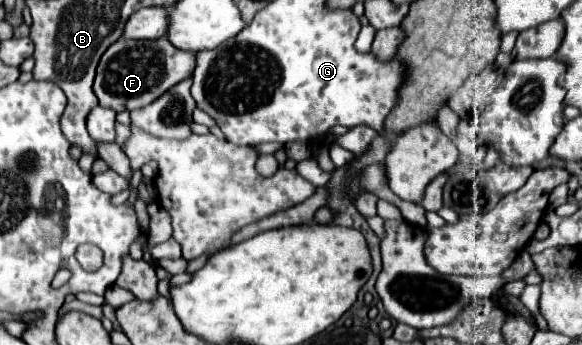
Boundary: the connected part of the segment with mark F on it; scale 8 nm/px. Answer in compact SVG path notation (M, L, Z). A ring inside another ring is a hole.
M119 38L107 48L97 66L97 76L93 82L93 92L99 98L99 106L111 108L115 112L137 110L155 102L161 94L173 88L177 82L191 78L197 66L197 56L187 50L177 50L167 38L159 40L129 40Z

